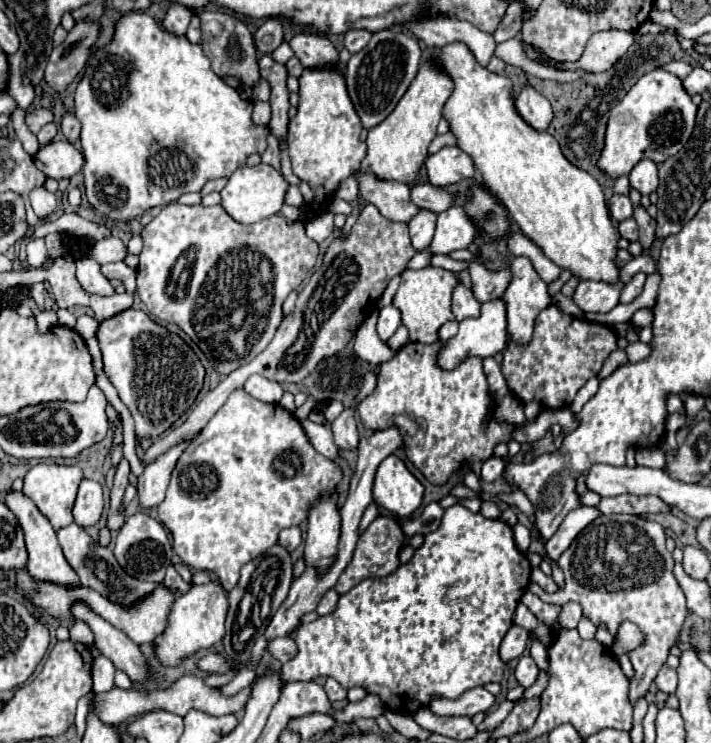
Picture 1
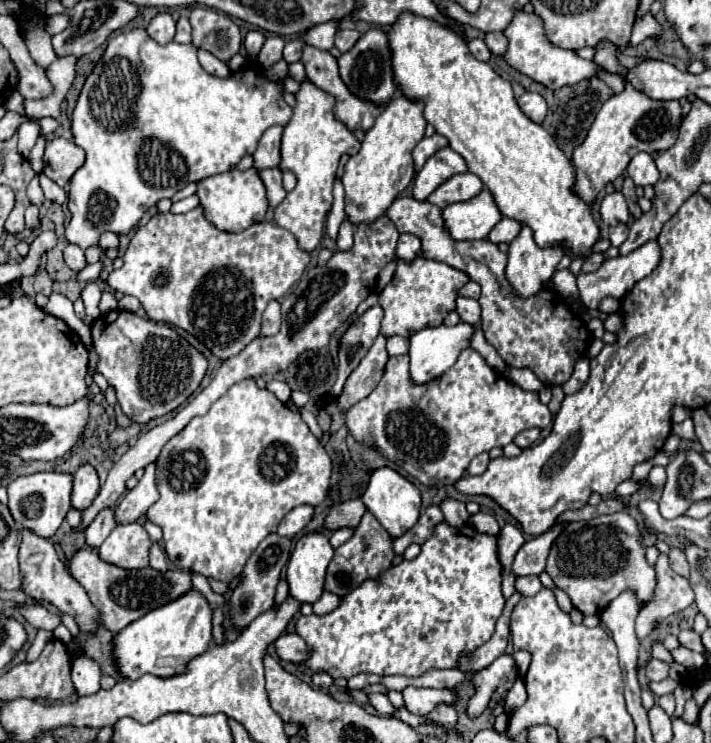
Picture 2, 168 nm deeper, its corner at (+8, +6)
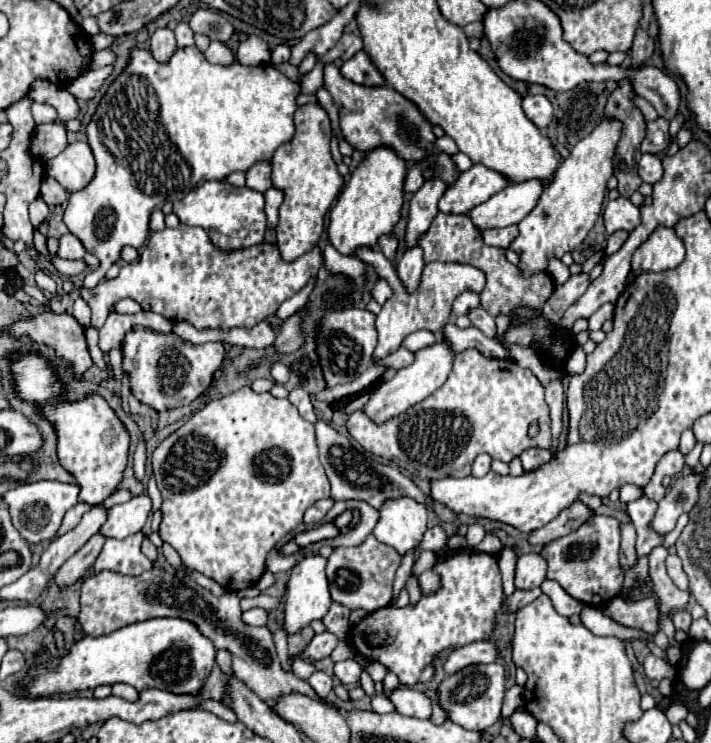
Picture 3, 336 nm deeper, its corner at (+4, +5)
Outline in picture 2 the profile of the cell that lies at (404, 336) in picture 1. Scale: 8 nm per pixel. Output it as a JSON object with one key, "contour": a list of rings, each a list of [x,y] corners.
{"contour":[[[379,335],[375,339],[375,343],[371,345],[369,353],[363,357],[363,361],[347,377],[343,393],[337,399],[337,407],[341,413],[347,413],[357,401],[367,397],[377,387],[377,383],[383,375],[385,363],[389,359],[389,355],[385,351],[385,341],[387,341],[387,337]]]}

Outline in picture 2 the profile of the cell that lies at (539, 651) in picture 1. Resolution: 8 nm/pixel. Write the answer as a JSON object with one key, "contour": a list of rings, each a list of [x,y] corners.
{"contour":[[[521,649],[521,651],[515,651],[513,657],[515,657],[515,661],[517,661],[519,677],[525,677],[525,675],[527,675],[527,669],[529,669],[529,665],[531,665],[531,653],[527,653],[527,651]]]}

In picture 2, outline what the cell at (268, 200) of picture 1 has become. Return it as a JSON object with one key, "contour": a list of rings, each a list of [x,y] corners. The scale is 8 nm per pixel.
{"contour":[[[251,167],[247,171],[229,169],[227,173],[207,177],[203,181],[199,181],[197,195],[201,199],[201,207],[205,209],[205,217],[221,231],[243,231],[249,225],[263,221],[265,213],[269,209],[267,189],[255,167]]]}

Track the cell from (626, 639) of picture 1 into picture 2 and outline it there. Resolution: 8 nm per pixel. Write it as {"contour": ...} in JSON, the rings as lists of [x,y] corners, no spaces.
{"contour":[[[659,555],[655,569],[657,569],[655,599],[641,607],[637,623],[635,623],[635,631],[637,631],[639,641],[643,641],[653,631],[655,621],[663,621],[669,615],[687,609],[695,601],[689,579],[679,577],[671,569],[667,555]]]}

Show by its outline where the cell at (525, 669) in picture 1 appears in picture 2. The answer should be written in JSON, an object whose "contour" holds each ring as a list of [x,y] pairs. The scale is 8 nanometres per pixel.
{"contour":[[[501,655],[483,671],[473,673],[471,683],[477,687],[477,691],[475,691],[473,699],[469,701],[469,709],[467,709],[469,717],[477,717],[487,707],[491,693],[499,685],[503,685],[511,679],[517,679],[517,675],[519,673],[517,673],[517,665],[515,665],[513,655]]]}

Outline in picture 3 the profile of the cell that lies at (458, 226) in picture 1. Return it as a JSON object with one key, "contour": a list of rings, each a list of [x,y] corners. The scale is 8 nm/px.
{"contour":[[[537,178],[509,184],[487,202],[475,206],[469,216],[479,230],[519,224],[537,206],[543,188],[543,182],[539,182]]]}

